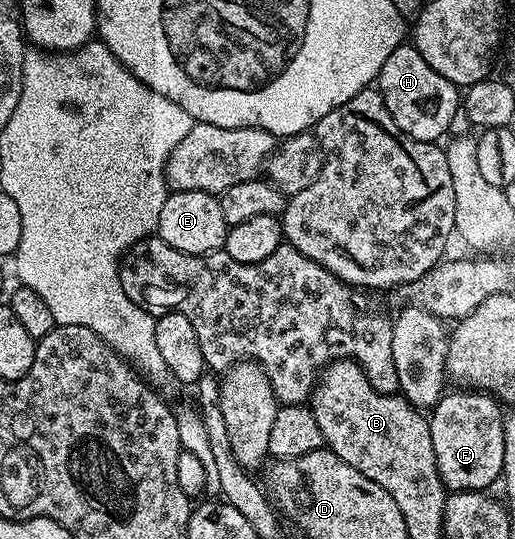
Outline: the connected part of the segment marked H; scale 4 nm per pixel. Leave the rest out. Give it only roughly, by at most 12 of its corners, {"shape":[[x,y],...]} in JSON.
{"shape":[[413,44],[378,73],[394,122],[438,143],[460,107],[459,86]]}

